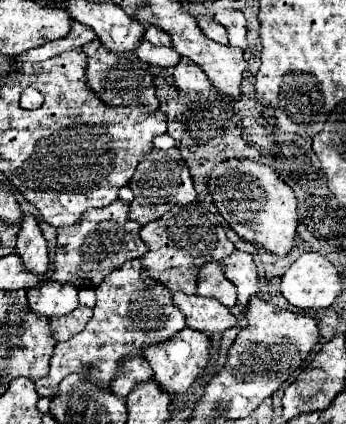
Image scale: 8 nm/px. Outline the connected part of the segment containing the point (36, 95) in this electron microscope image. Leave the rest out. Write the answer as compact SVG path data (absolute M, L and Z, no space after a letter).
M27 88L23 91L20 99L20 106L23 108L39 108L43 103L42 94L34 88Z

